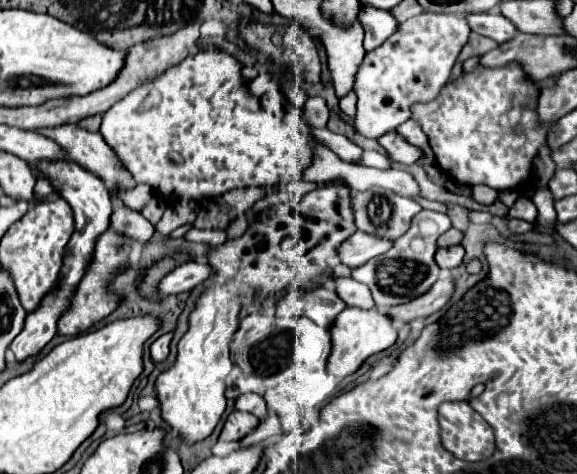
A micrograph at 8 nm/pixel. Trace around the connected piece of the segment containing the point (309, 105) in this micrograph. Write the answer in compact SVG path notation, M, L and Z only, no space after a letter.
M311 97L305 101L303 107L303 119L311 127L325 127L329 119L329 109L325 105L325 99L321 97Z

